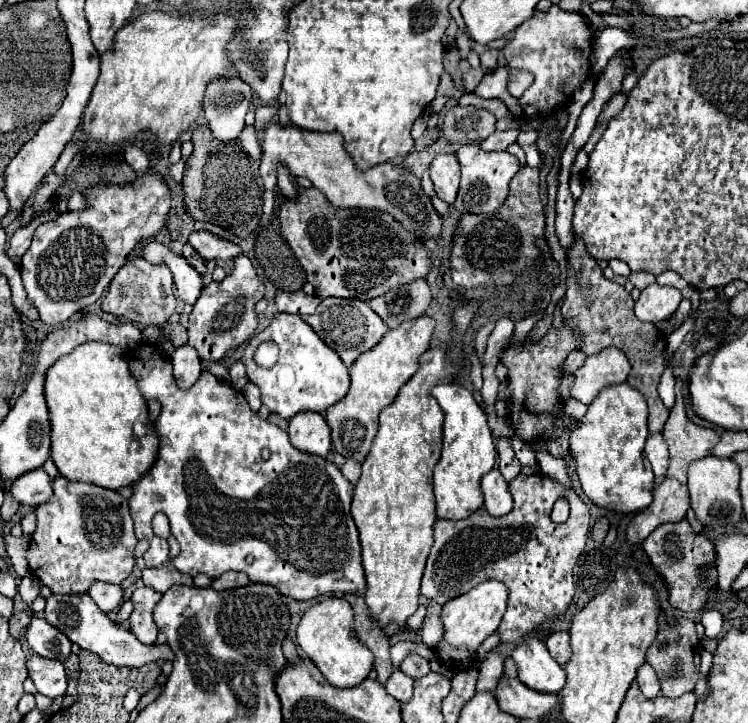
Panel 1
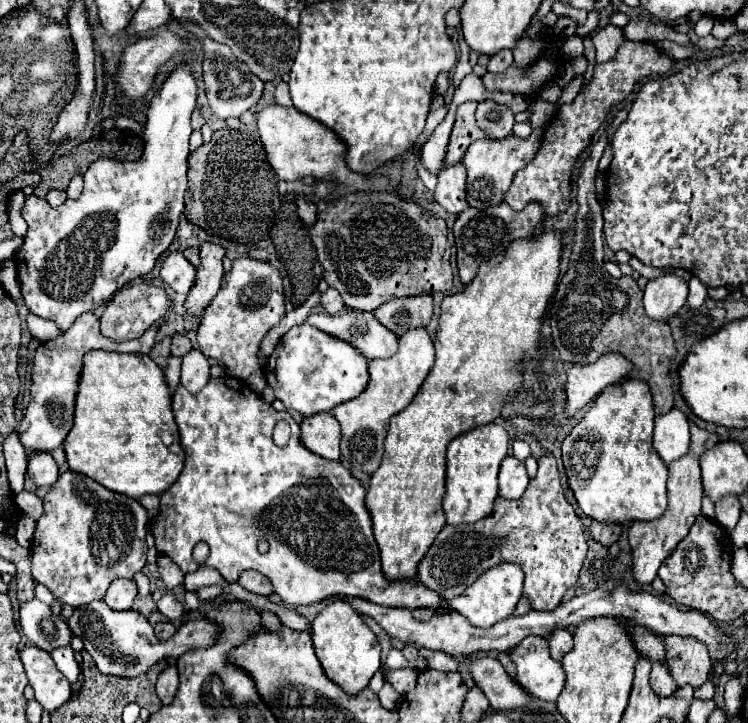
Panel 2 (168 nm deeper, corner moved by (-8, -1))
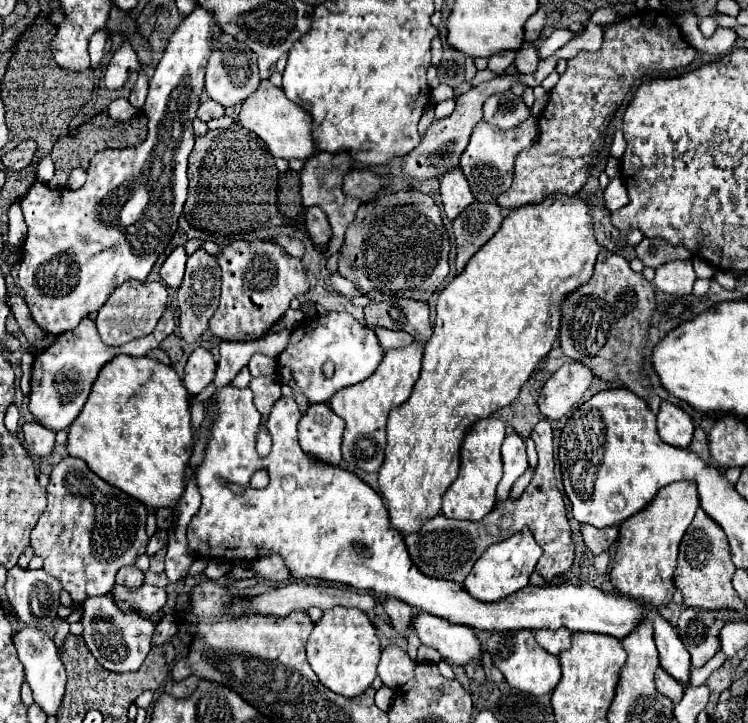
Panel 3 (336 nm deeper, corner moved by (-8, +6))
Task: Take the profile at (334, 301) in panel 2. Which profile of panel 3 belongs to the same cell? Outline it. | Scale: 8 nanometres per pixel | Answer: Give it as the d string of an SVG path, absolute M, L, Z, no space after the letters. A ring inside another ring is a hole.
M334 273L334 275L332 275L330 283L332 283L334 291L336 291L336 293L340 293L340 295L344 295L344 297L358 297L358 295L360 295L360 293L356 291L356 287L354 287L348 279L340 277L338 273Z

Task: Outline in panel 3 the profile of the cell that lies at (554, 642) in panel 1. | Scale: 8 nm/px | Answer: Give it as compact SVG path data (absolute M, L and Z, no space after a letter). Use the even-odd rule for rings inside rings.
M562 627L562 629L556 629L556 631L538 629L538 631L534 631L534 635L536 635L536 641L540 643L540 647L544 647L552 655L560 655L560 651L570 647L570 635L572 633Z

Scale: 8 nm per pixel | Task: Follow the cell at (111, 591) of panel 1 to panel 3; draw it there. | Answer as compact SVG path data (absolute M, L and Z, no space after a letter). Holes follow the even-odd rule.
M130 565L130 567L124 567L116 573L114 585L126 587L126 589L138 589L142 583L144 583L144 573L140 569L136 569L136 565Z

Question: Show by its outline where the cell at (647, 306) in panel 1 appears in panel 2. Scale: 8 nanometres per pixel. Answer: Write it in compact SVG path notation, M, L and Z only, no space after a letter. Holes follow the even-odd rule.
M664 274L644 288L644 308L652 320L668 320L684 304L688 296L688 284L676 274Z

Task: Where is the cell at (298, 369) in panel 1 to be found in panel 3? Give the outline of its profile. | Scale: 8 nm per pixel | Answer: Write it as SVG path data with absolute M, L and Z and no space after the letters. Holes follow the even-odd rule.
M324 313L306 321L305 331L304 321L294 329L290 345L278 355L276 375L284 385L290 385L294 393L302 393L310 403L326 403L336 391L370 377L382 361L382 355L384 351L370 327L360 325L348 313ZM326 361L336 365L332 377L322 373L322 365Z

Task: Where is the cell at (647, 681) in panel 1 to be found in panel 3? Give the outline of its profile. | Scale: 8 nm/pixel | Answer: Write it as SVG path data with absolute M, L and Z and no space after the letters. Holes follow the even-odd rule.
M662 667L656 669L656 689L670 697L674 703L680 703L680 699L684 697L684 685L680 685L672 675L668 675Z

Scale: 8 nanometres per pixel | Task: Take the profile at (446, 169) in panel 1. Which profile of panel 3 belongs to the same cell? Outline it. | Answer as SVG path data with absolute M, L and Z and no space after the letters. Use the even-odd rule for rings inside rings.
M454 167L442 175L440 199L442 199L442 205L444 205L448 219L454 219L458 213L462 213L466 209L468 203L474 201L474 195L470 193L468 181L466 181L460 167Z

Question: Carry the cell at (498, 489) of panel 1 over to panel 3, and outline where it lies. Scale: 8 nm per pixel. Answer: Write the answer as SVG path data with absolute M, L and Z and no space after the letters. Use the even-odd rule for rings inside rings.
M508 435L502 445L502 463L504 463L504 477L498 483L498 501L506 501L510 495L512 485L516 483L518 477L524 475L528 469L526 463L526 447L524 441L518 435Z

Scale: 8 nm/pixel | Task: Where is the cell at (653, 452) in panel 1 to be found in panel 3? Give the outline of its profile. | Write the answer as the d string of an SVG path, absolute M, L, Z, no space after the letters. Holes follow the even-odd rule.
M662 401L660 411L658 411L658 435L664 443L678 447L678 449L686 449L692 441L692 433L694 433L694 423L690 419L690 415L668 403Z

